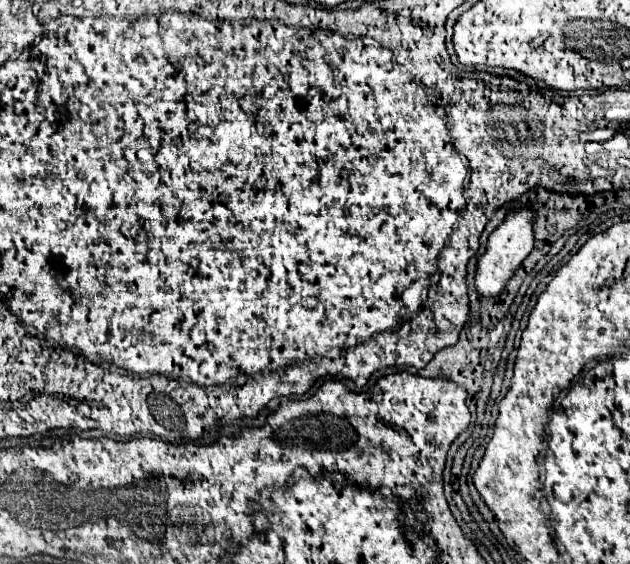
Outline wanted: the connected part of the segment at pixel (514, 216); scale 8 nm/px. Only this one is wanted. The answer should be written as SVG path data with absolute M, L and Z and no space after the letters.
M526 204L524 208L508 214L506 222L500 224L490 234L490 238L488 238L488 250L478 260L478 270L476 270L476 290L478 290L478 294L482 294L482 296L496 296L496 294L500 294L504 290L506 282L514 276L516 268L532 252L532 246L534 246L532 220L534 220L534 212L532 212L530 204Z

